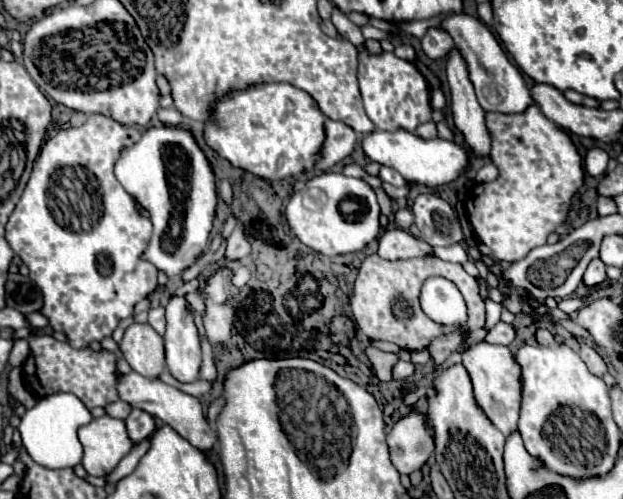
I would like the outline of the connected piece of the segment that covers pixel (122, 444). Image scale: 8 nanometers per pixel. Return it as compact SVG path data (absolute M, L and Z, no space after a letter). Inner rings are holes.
M108 415L94 419L78 429L78 439L84 447L82 465L88 475L106 477L134 447L128 439L126 425Z

